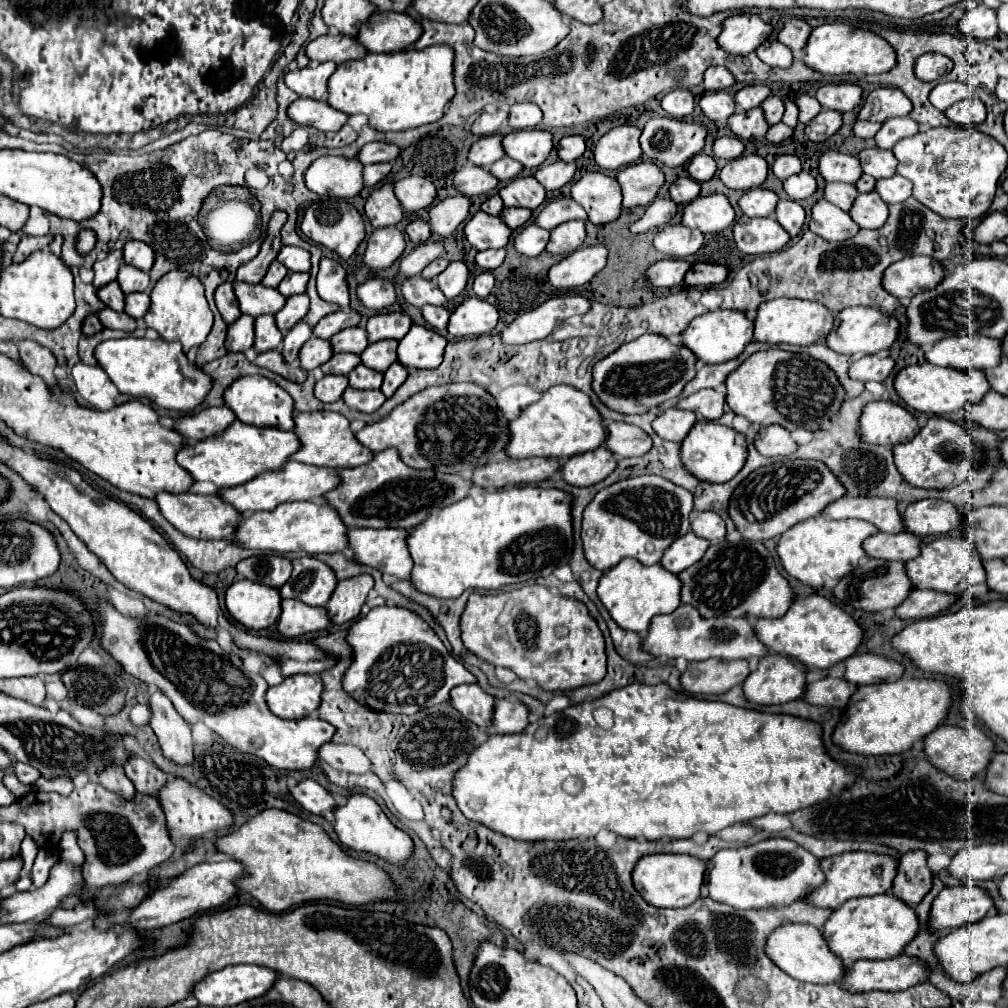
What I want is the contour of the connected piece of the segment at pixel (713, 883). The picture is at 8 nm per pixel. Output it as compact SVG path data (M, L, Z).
M770 838L752 846L720 850L708 860L704 872L704 886L712 900L744 910L788 906L802 900L806 892L812 892L822 882L824 874L820 872L818 858L784 838Z

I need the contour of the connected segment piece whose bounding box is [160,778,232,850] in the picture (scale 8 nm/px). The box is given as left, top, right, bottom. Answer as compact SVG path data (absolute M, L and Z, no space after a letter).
M182 778L170 780L160 790L160 802L162 802L162 810L164 810L166 820L168 820L170 836L174 840L174 844L180 846L182 850L188 850L190 848L190 838L200 838L206 832L222 830L222 828L228 828L232 824L232 814L226 812L224 806L220 806L214 798L208 798L206 792L202 792L200 788L190 786Z

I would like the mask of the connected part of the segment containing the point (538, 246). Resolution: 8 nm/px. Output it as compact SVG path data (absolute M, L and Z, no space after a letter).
M528 224L514 238L514 248L522 256L538 256L546 248L548 236L550 236L550 232L536 228L536 224Z

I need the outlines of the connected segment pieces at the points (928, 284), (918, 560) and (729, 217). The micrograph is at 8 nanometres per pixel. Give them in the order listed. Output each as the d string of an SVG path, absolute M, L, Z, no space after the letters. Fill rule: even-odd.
M912 256L898 260L888 270L884 270L882 288L888 294L902 300L914 298L918 292L936 288L936 284L940 284L942 278L944 268L940 266L940 262L928 256Z
M942 536L922 546L920 554L914 560L904 564L906 576L910 578L912 588L918 590L938 590L946 594L962 594L974 584L982 584L986 580L982 560L970 540L962 536Z
M710 194L698 196L690 204L684 206L682 226L696 228L704 234L708 232L722 232L734 222L734 208L730 206L724 194Z

